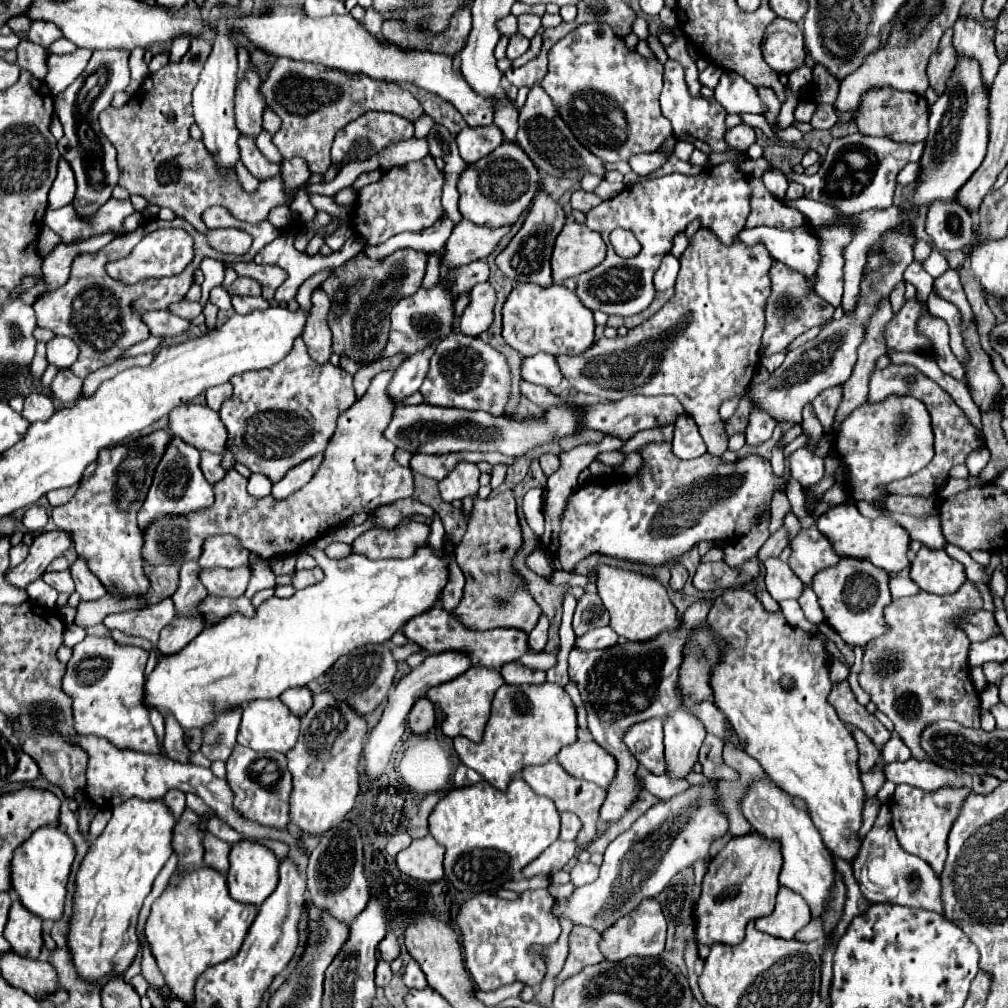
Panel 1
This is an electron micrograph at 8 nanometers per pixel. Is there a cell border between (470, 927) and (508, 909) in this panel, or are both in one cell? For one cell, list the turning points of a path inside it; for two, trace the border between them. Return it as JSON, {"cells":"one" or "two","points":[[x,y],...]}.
{"cells":"one","points":[[490,922]]}

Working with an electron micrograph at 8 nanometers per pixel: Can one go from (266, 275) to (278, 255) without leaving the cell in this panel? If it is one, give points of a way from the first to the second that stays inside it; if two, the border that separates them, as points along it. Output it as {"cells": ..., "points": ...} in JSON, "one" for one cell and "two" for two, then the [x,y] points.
{"cells":"two","points":[[253,261],[261,265],[278,266],[287,274],[287,279],[275,291],[273,302]]}

